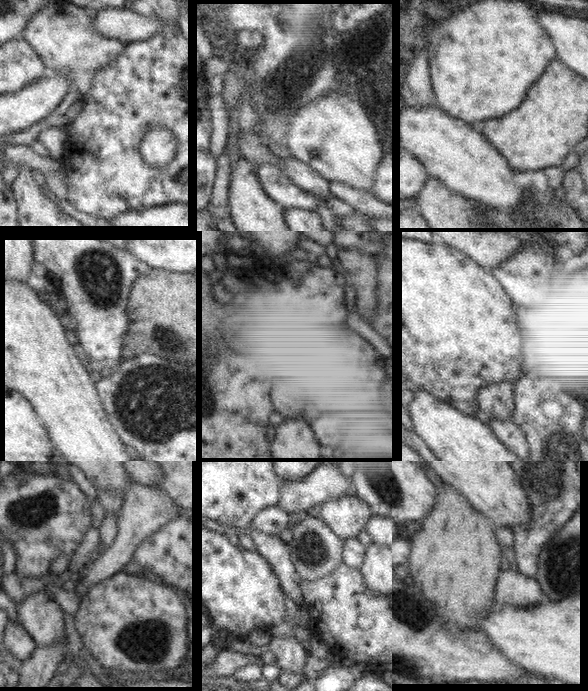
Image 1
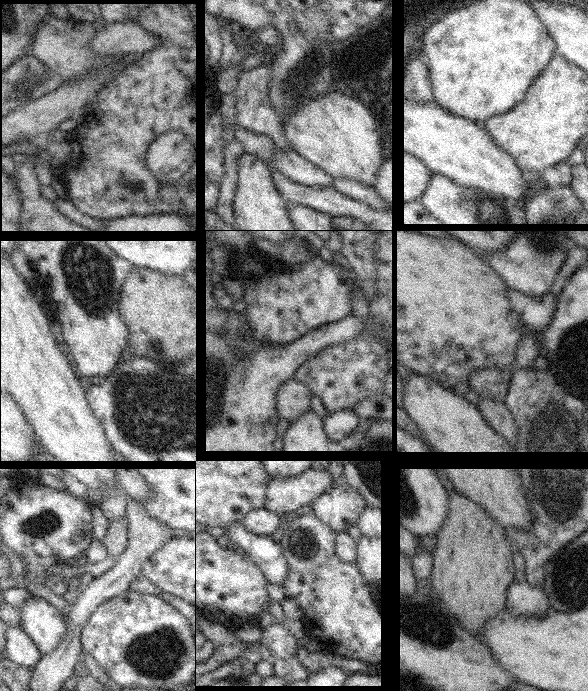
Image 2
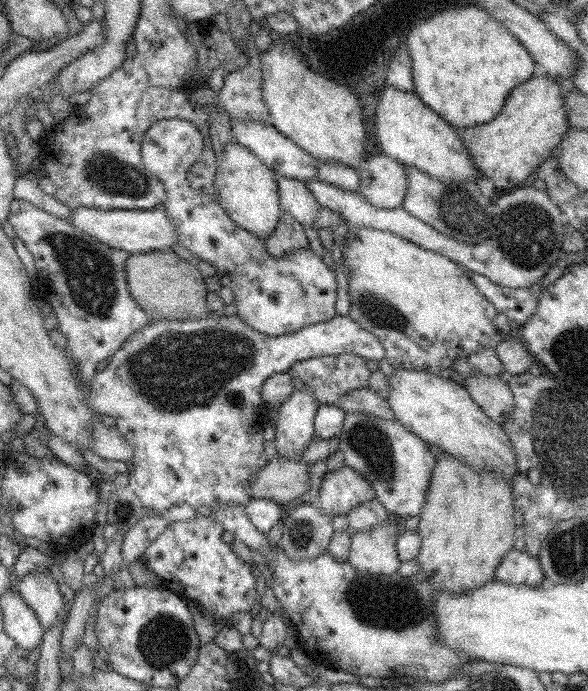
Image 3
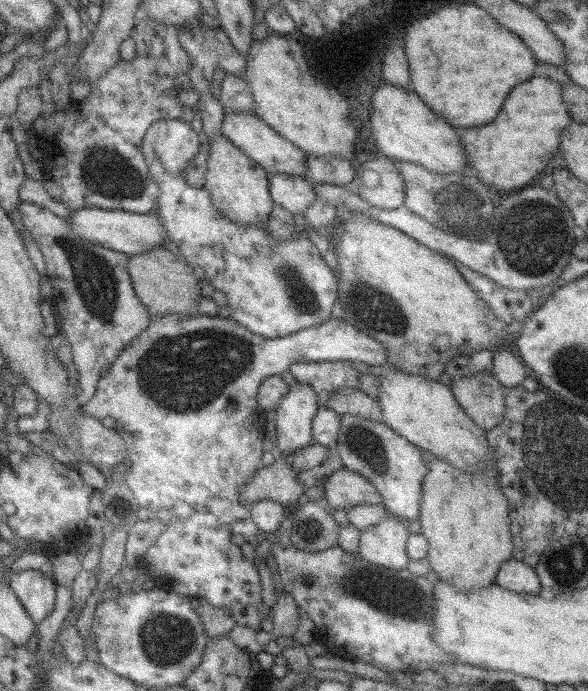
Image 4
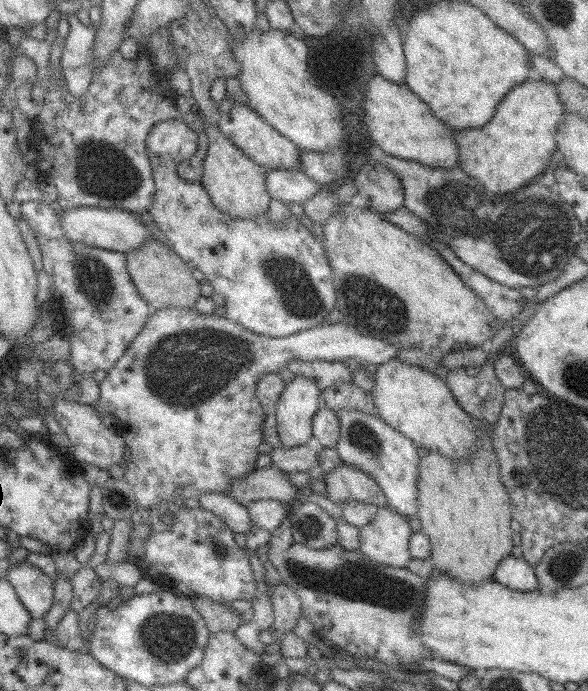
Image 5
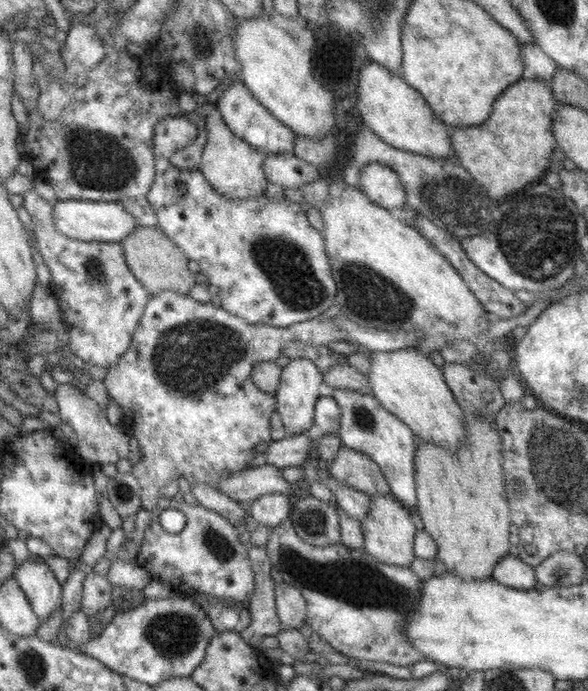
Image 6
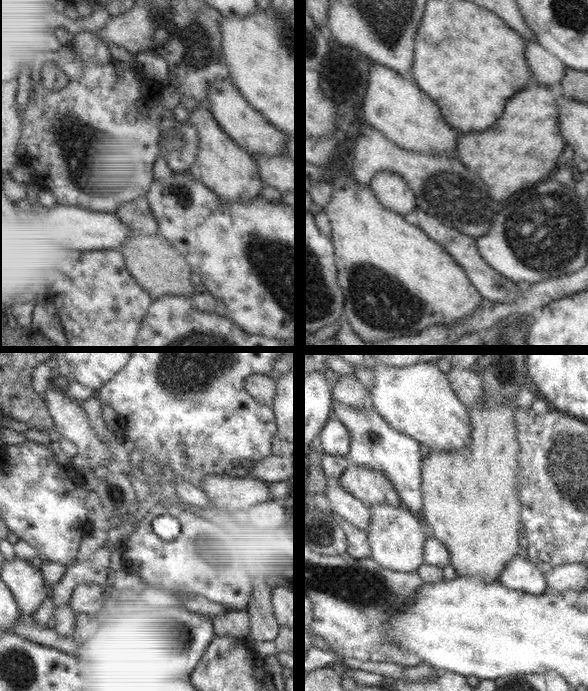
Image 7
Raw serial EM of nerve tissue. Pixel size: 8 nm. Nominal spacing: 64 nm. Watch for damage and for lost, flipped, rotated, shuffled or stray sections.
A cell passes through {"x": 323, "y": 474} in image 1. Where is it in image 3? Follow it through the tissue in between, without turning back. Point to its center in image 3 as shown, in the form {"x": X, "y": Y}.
{"x": 281, "y": 480}

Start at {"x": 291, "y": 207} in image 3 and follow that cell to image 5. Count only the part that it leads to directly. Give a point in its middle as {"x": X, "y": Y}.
{"x": 289, "y": 187}

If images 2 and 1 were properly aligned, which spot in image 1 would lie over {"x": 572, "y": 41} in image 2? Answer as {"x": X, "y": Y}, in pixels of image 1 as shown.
{"x": 568, "y": 49}

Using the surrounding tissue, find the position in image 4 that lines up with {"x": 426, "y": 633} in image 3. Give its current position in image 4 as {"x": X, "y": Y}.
{"x": 437, "y": 633}

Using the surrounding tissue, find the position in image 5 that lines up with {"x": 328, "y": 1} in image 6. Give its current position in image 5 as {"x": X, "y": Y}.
{"x": 326, "y": 10}

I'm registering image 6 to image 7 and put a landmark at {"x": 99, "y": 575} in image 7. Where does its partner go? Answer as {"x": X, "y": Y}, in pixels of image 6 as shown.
{"x": 109, "y": 571}

